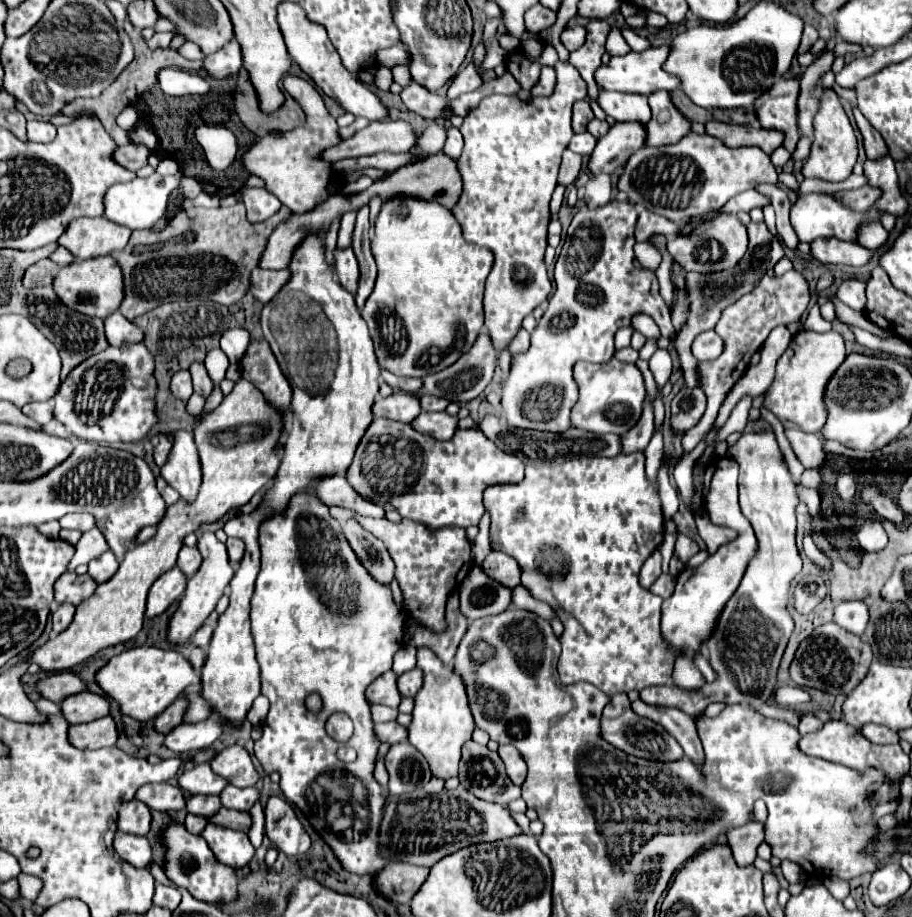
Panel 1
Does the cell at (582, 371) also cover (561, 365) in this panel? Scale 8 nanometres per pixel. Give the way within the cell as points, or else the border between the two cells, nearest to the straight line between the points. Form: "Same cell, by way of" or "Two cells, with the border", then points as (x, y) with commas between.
Two cells, with the border (572, 425), (570, 413), (578, 400), (578, 386), (572, 377), (572, 367), (578, 361), (602, 364), (614, 357)

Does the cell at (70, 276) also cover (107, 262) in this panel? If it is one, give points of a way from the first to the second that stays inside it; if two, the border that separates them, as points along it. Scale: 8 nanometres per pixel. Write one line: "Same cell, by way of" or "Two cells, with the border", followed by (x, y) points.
Same cell, by way of (75, 282)

